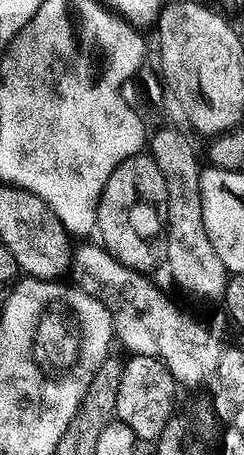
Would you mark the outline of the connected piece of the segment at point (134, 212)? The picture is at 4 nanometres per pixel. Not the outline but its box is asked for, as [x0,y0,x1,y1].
[97,154,168,273]

